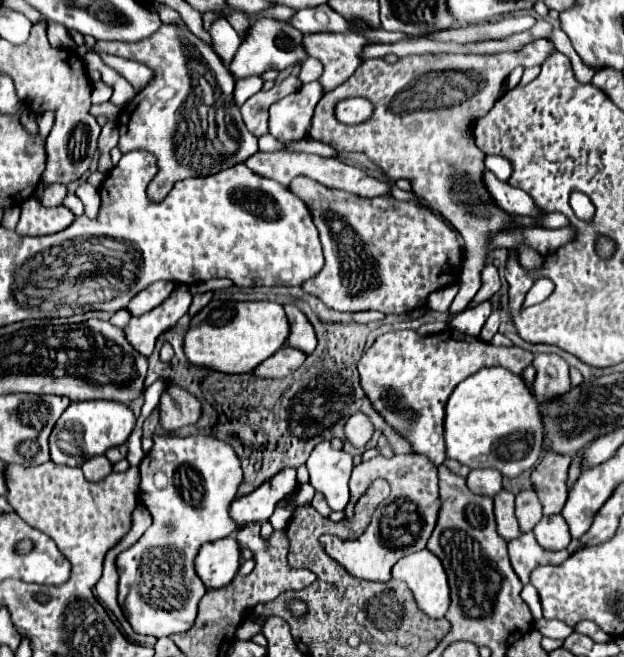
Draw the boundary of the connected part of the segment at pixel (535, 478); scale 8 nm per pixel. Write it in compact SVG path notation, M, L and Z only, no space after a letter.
M545 454L531 472L533 490L543 504L543 514L551 516L563 510L567 502L567 470L571 458L559 458L559 454Z

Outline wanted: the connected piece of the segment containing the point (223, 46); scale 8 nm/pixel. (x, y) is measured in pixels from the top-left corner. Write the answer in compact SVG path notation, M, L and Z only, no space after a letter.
M224 17L215 19L211 22L209 34L211 34L211 38L215 40L215 48L213 48L213 50L223 58L225 64L229 64L231 58L235 56L241 45L242 38L240 38Z

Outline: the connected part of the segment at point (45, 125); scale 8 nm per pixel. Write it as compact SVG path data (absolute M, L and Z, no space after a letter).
M45 112L45 114L41 114L39 118L37 118L37 122L39 122L39 134L43 134L41 138L43 140L47 140L47 136L49 136L49 130L51 130L51 126L53 126L53 114L51 112Z

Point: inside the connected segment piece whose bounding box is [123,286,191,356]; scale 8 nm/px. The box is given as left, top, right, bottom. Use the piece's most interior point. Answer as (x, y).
(142, 331)

